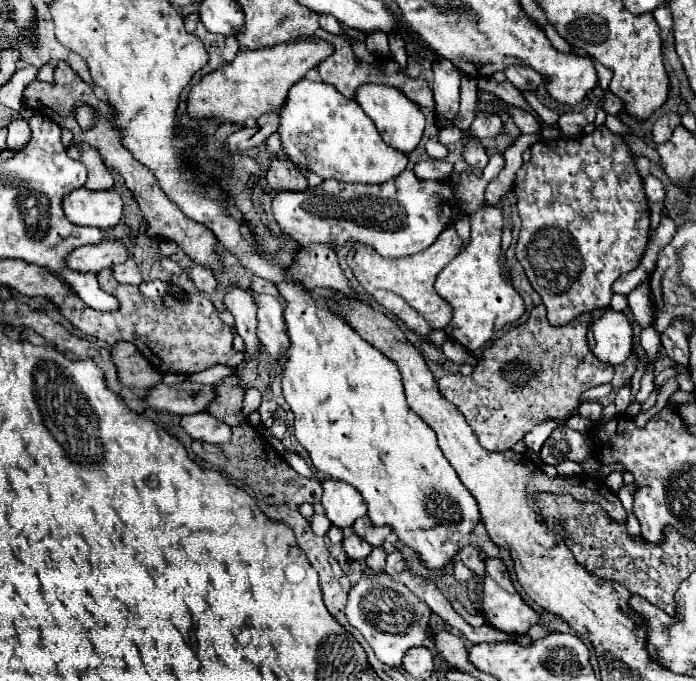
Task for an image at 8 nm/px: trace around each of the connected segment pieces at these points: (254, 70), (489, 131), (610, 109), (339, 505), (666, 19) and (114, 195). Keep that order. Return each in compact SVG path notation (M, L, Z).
M301 39L275 47L241 51L235 61L205 75L191 89L187 99L187 113L195 119L213 117L239 125L243 125L247 119L259 119L263 113L277 109L287 99L287 91L299 79L303 79L307 71L315 69L323 59L333 55L333 51L335 47L323 39Z
M479 111L477 119L473 121L473 125L469 127L471 137L475 139L487 139L487 137L495 137L497 133L501 133L503 123L495 113L487 113L487 111Z
M609 91L609 93L605 93L603 107L605 107L605 111L607 111L607 113L617 115L617 113L621 113L621 111L623 111L623 101L621 101L617 95L613 95L613 93Z
M323 479L323 507L333 525L349 529L355 519L367 515L367 505L359 491L337 479Z
M663 5L663 7L659 7L659 9L655 9L655 11L653 11L653 17L655 17L655 21L657 21L657 25L659 25L661 29L671 31L671 27L673 27L671 11L669 11L665 5Z
M75 189L63 199L63 211L69 221L97 229L111 229L123 217L123 199L115 189L89 191Z

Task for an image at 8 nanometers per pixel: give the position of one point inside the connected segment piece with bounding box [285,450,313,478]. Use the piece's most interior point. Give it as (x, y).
(299, 464)

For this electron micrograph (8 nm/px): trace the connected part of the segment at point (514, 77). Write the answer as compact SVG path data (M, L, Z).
M511 65L505 69L507 81L519 89L519 91L535 91L541 83L541 75L529 67L521 67L521 65Z

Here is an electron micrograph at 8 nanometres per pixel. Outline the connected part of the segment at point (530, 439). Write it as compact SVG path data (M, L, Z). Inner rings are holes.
M543 421L543 423L539 423L539 425L535 425L527 435L525 435L525 445L527 445L527 449L533 453L533 455L537 455L539 451L541 451L541 445L545 443L545 439L551 435L551 431L557 427L557 423L555 421Z

